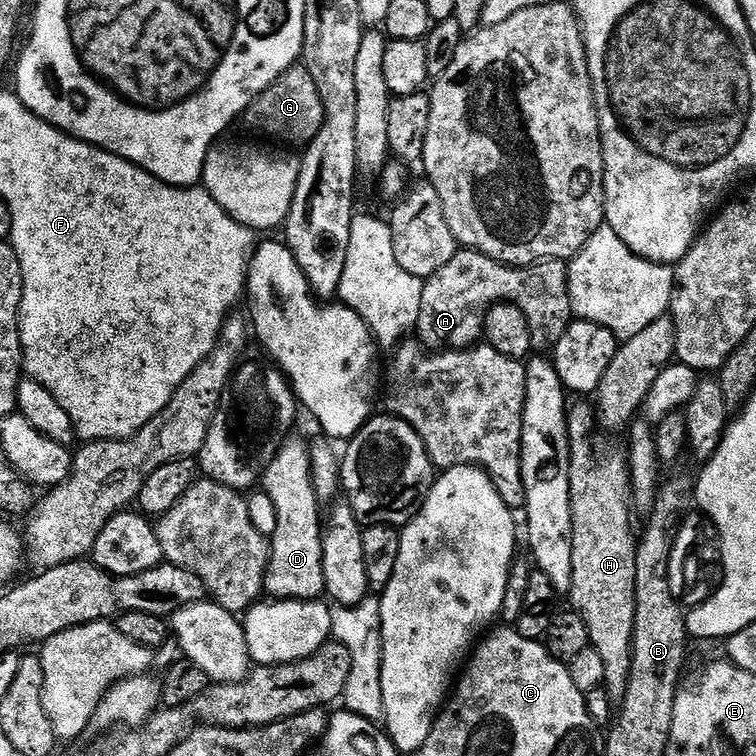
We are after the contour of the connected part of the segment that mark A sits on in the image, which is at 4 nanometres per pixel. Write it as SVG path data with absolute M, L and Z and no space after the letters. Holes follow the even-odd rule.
M457 250L454 258L450 258L450 262L446 262L446 266L438 270L438 274L424 281L422 306L414 329L415 335L429 350L463 350L473 347L481 343L484 319L494 301L516 304L531 321L539 322L543 316L553 316L556 319L555 335L566 334L568 325L574 319L568 289L568 264L563 260L550 260L535 265L531 272L536 280L548 276L544 285L534 285L532 292L524 288L523 282L520 281L521 269L489 260L481 252ZM492 279L496 279L492 284L493 297L488 292L479 292L476 289L476 284Z

